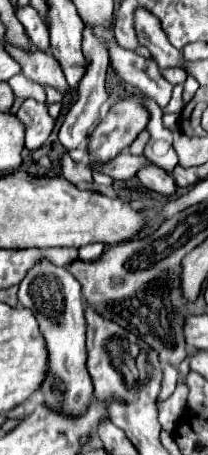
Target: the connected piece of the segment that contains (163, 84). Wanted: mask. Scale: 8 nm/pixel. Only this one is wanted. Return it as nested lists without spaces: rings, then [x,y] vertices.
[[[97,27],[95,31],[97,31],[97,35],[107,39],[109,61],[111,61],[111,67],[115,69],[115,73],[119,77],[123,77],[127,83],[133,83],[139,91],[143,91],[149,99],[153,99],[161,109],[165,109],[171,99],[173,85],[163,79],[157,63],[153,59],[145,59],[145,57],[137,55],[135,51],[127,51],[123,47],[119,47],[113,41],[113,27],[109,27],[109,29]]]

